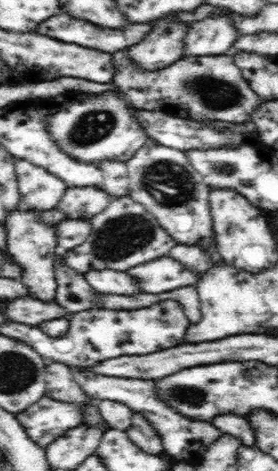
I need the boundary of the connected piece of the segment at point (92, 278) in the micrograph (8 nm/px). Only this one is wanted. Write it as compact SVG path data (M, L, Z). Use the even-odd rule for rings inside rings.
M94 270L85 273L85 280L101 294L136 295L141 293L135 280L118 270Z

